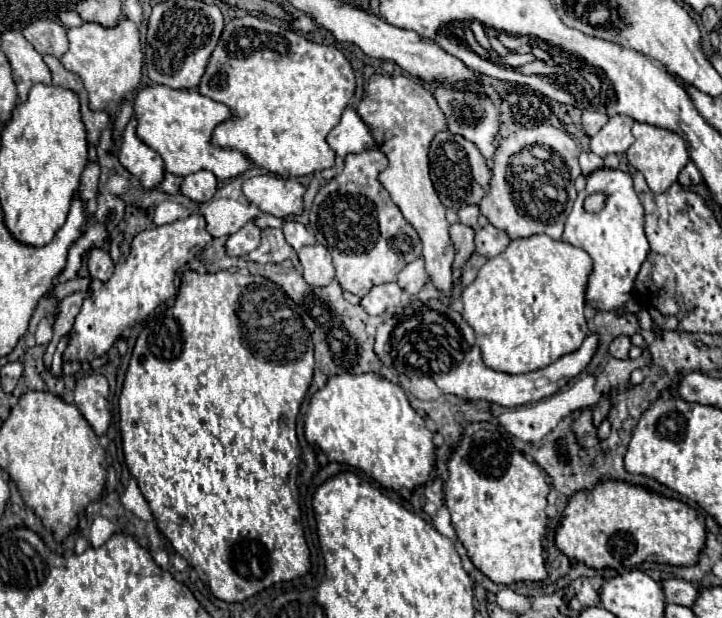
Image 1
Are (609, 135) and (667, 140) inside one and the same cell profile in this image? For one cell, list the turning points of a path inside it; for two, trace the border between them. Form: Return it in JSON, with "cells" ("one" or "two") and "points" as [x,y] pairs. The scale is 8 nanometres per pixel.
{"cells":"two","points":[[623,156],[626,150],[634,144],[635,138],[632,134],[632,126],[635,121]]}

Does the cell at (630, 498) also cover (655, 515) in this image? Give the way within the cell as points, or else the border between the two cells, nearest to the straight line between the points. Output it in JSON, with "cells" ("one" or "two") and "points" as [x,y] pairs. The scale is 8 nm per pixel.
{"cells":"one","points":[[635,496]]}

